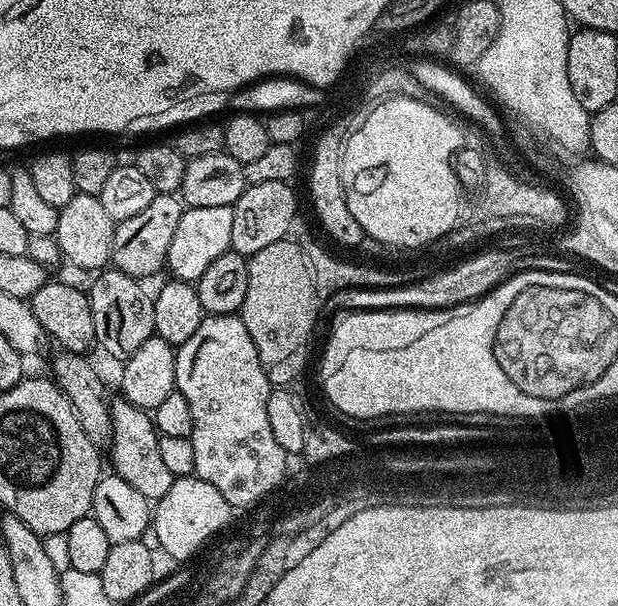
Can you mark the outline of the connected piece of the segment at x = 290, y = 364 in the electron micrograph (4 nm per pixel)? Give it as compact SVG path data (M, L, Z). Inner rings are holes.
M287 238L280 242L272 242L272 246L264 246L264 250L256 250L256 254L248 259L248 294L244 294L244 302L240 315L244 326L248 326L248 334L252 334L252 342L256 346L256 354L260 358L260 366L270 379L271 385L290 386L293 380L306 368L310 360L310 343L314 340L314 327L318 324L318 303L320 297L318 287L314 284L314 275L310 273L310 261L302 251L301 243Z

